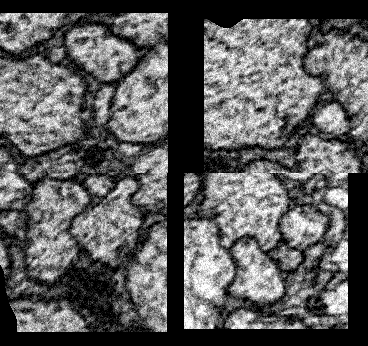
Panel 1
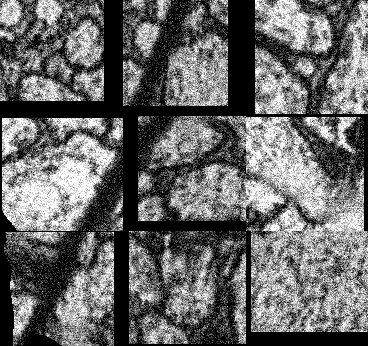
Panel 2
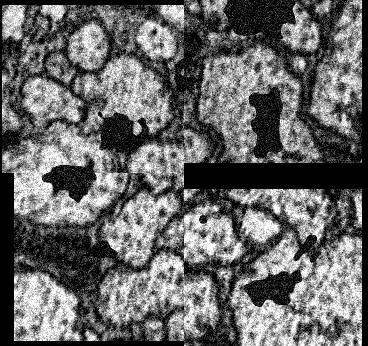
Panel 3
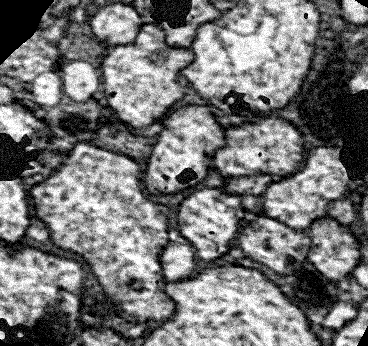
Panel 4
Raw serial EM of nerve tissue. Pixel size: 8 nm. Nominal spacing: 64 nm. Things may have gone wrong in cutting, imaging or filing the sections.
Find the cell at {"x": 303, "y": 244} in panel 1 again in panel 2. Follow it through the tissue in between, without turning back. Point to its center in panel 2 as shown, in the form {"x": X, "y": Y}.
{"x": 84, "y": 46}

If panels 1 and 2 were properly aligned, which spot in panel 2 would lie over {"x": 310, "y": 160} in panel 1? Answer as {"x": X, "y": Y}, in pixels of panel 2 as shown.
{"x": 239, "y": 211}

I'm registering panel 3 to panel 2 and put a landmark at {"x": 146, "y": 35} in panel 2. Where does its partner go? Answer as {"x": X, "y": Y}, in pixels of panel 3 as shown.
{"x": 150, "y": 36}

